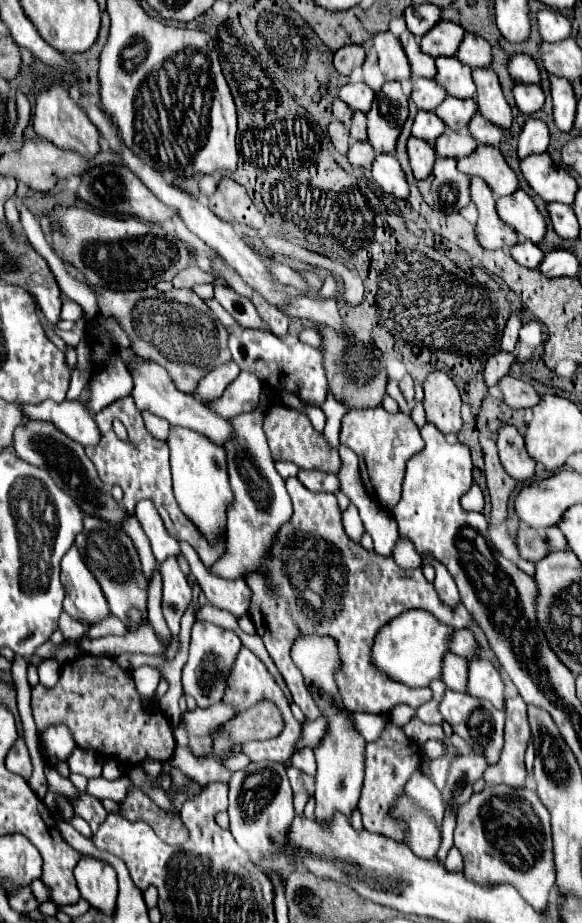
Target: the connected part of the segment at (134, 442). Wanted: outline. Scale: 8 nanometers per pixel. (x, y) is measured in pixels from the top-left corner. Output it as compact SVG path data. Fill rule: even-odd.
M127 396L127 398L121 398L117 402L113 402L111 406L107 406L105 410L101 410L97 416L97 426L99 426L99 432L101 432L101 440L97 446L89 446L85 448L89 460L95 464L97 472L99 472L99 478L103 482L107 482L109 486L121 486L123 490L123 506L133 512L135 504L139 500L153 500L153 504L157 506L159 510L159 516L163 518L169 534L175 538L175 540L185 540L189 542L201 562L205 566L211 566L215 564L227 550L227 542L225 538L219 538L215 544L209 544L205 540L205 536L201 536L199 528L179 510L177 502L175 502L175 496L173 496L173 486L171 486L171 470L169 470L169 448L165 442L157 440L143 424L143 418L141 418L141 412L137 410L137 406L133 404L133 398ZM119 418L125 428L127 428L127 434L129 434L129 442L123 442L115 436L113 432L113 426L111 422Z

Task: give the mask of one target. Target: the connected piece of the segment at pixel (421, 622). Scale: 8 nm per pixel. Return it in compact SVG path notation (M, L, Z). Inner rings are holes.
M425 610L403 612L401 616L389 620L389 624L385 624L377 632L371 648L373 666L383 676L389 676L389 680L397 680L409 688L423 688L433 678L441 676L443 654L447 652L447 642L451 632L453 628L441 624Z

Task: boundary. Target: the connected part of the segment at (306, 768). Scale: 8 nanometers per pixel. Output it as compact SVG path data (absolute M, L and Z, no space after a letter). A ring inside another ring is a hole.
M301 750L299 754L295 754L293 766L297 766L301 772L305 772L313 778L315 776L315 756L313 756L313 752L311 750Z

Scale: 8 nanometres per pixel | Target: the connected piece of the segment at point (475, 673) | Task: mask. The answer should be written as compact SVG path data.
M473 658L469 660L469 674L467 674L467 694L479 700L489 700L497 710L503 710L503 678L499 668L485 660Z

